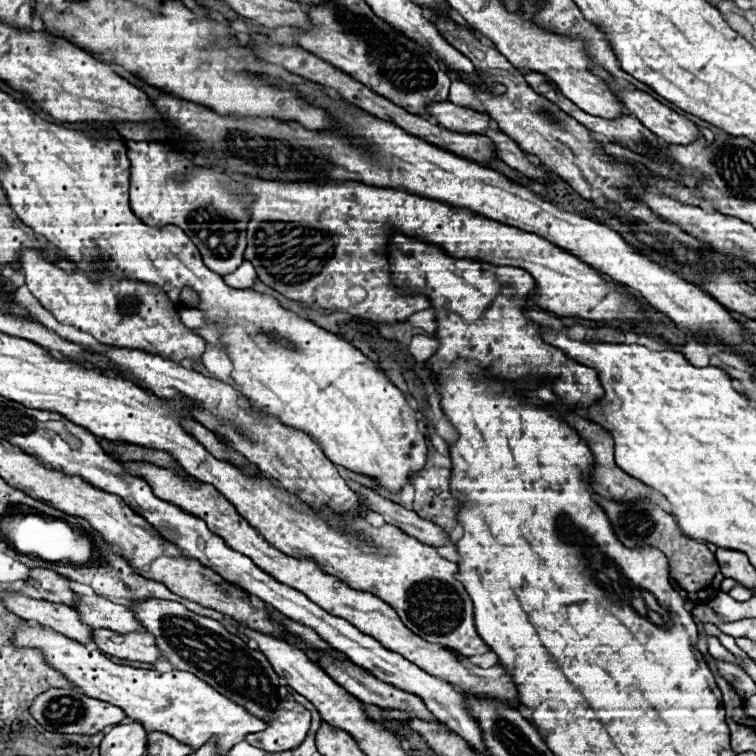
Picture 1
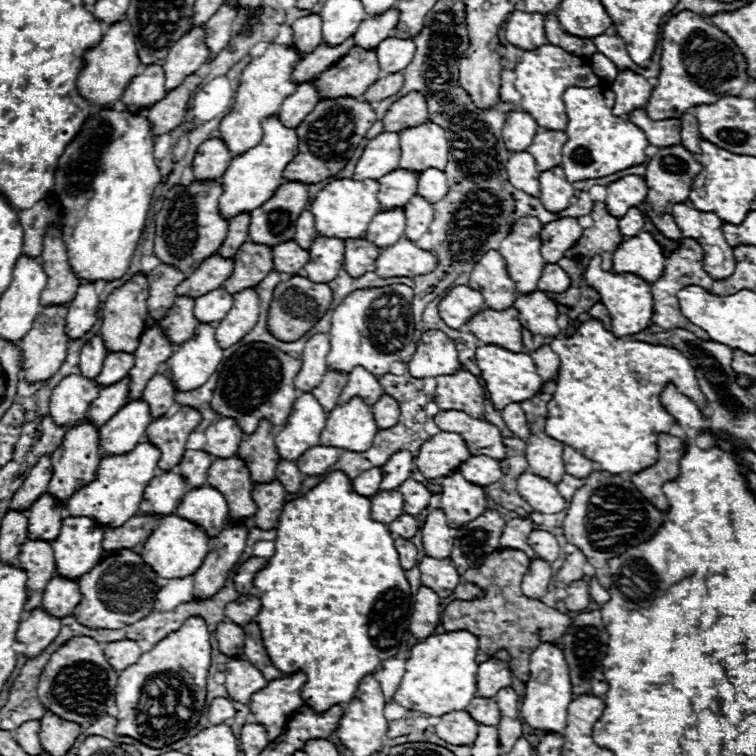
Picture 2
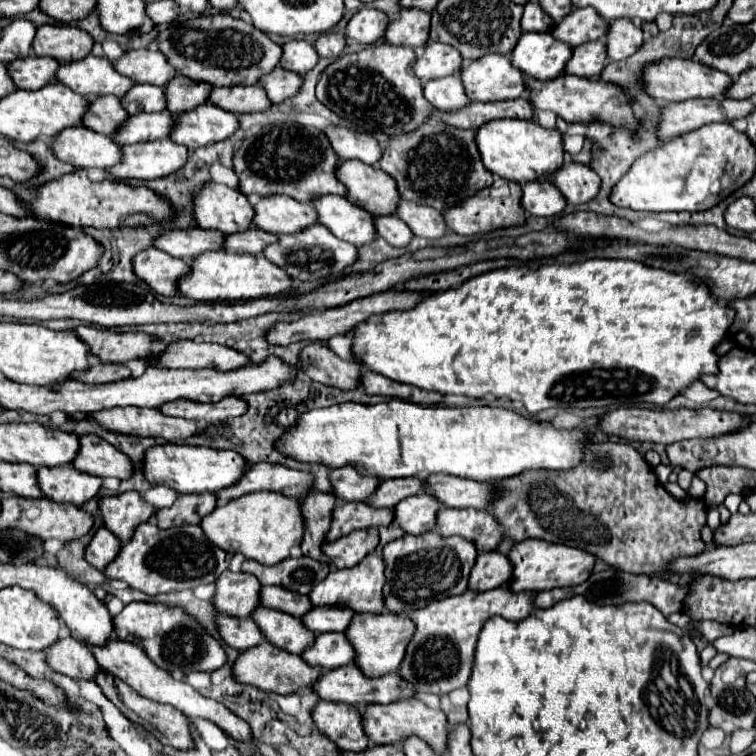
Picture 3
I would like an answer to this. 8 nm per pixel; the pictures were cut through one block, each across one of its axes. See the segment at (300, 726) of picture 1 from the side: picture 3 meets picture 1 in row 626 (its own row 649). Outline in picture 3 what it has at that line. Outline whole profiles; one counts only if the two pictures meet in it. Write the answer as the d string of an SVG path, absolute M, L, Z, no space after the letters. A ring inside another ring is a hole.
M130 602L114 618L114 626L118 630L118 638L128 638L128 642L132 644L142 644L150 660L174 674L174 678L178 680L182 680L190 672L214 672L228 660L222 638L206 630L198 620L190 618L180 606L170 608L160 602Z

